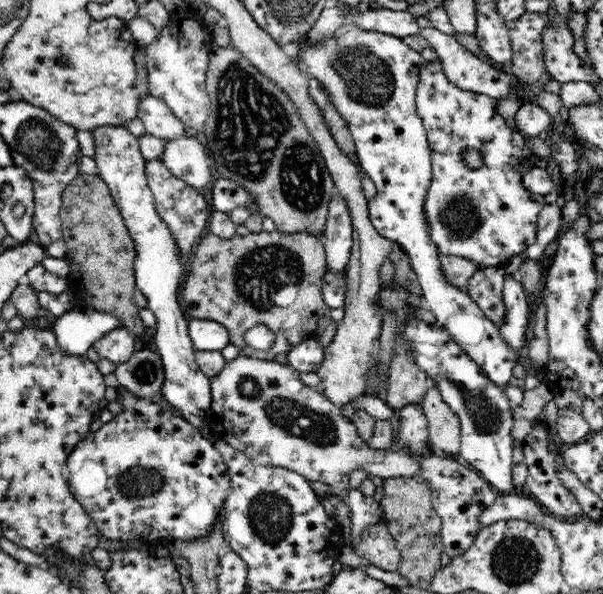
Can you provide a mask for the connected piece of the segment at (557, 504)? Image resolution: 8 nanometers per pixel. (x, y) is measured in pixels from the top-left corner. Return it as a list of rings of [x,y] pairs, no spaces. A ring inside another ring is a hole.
[[[535,423],[532,431],[524,437],[521,445],[525,455],[524,463],[528,466],[528,477],[526,477],[525,483],[528,485],[528,491],[533,495],[533,499],[542,508],[546,507],[551,515],[556,514],[567,520],[580,518],[582,516],[582,506],[578,504],[574,494],[568,492],[568,488],[564,488],[558,480],[556,455],[548,447],[550,445],[550,435],[547,427]]]

